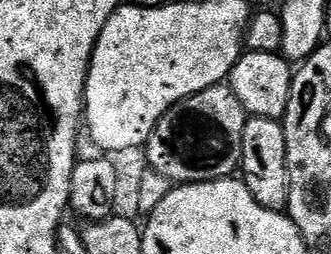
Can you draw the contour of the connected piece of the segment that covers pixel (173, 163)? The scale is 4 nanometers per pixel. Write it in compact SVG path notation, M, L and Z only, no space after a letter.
M219 84L212 88L204 88L204 92L188 96L161 118L152 136L147 140L144 153L150 161L147 162L149 169L155 170L172 184L215 182L221 178L235 177L242 165L242 145L247 117L245 108L240 104L240 100L236 100L236 92L232 92L229 85Z

